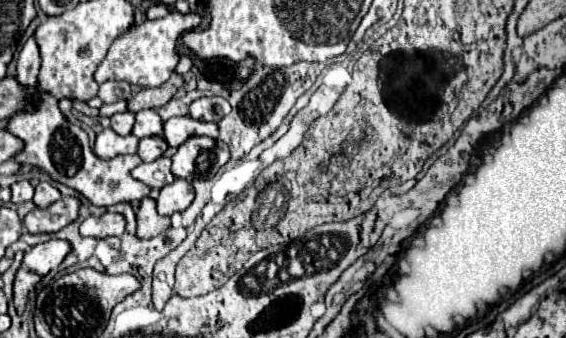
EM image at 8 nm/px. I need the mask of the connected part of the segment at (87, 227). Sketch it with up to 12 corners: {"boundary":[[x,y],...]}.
{"boundary":[[122,214],[88,216],[80,224],[82,236],[122,236]]}

